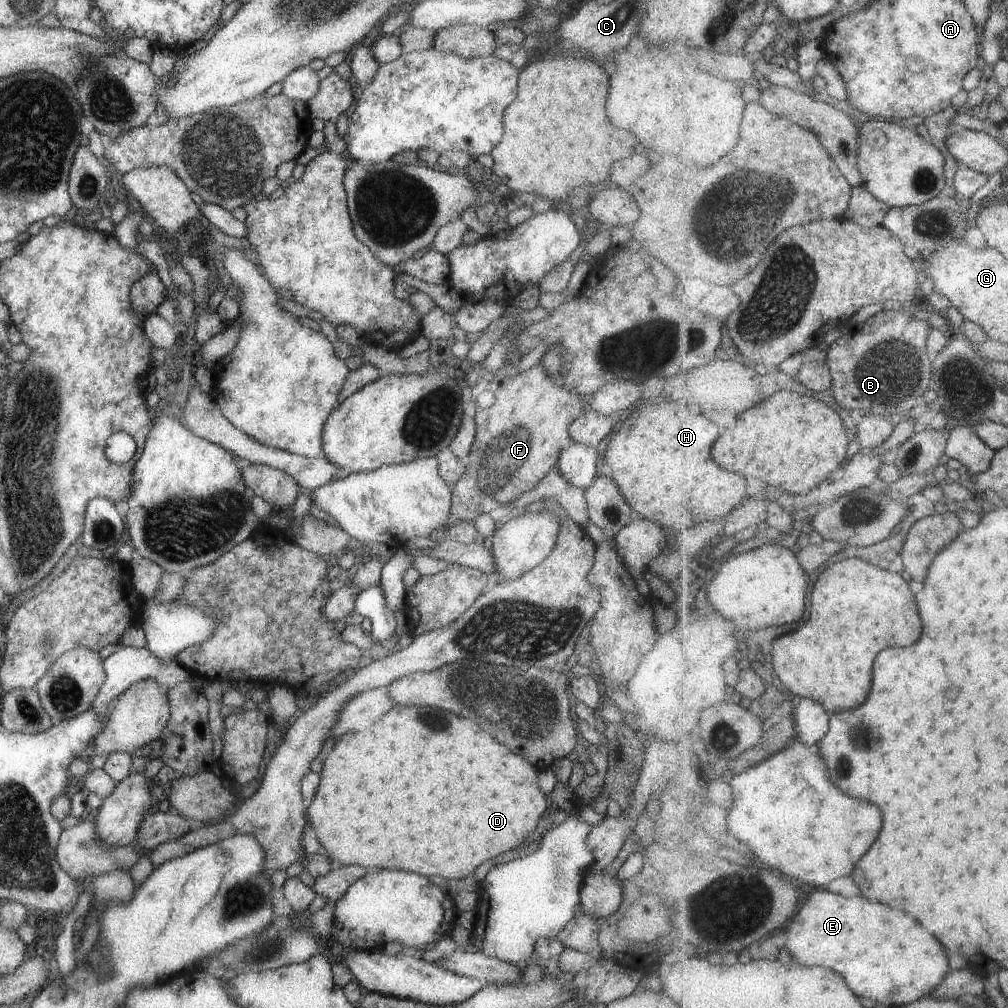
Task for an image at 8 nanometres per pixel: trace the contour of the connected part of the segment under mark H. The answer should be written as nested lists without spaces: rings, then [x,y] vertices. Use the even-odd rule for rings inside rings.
[[[669,394],[669,404],[639,408],[639,416],[627,418],[622,426],[607,442],[605,467],[610,469],[609,478],[615,482],[619,492],[633,512],[655,522],[668,534],[691,529],[701,522],[711,522],[717,518],[728,518],[744,502],[747,496],[747,480],[729,474],[715,464],[711,458],[711,448],[719,438],[719,428],[709,422],[705,414],[693,414],[690,403],[684,395]]]

